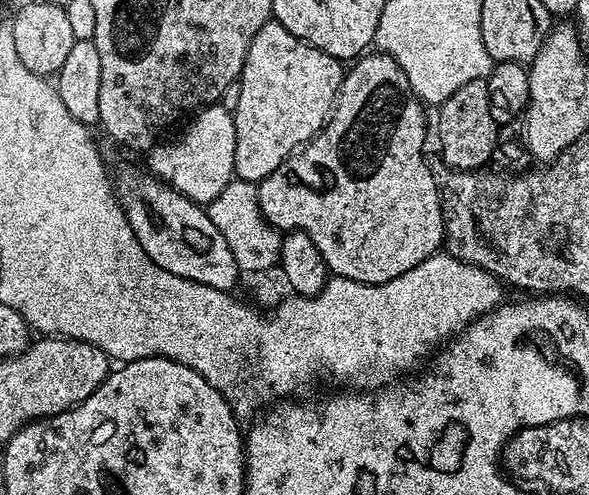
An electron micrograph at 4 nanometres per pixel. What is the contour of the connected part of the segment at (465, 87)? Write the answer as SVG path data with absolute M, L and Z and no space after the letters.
M485 79L470 80L470 84L462 84L454 96L450 96L445 102L439 103L440 123L435 123L434 134L440 137L440 154L443 165L451 166L453 170L479 170L487 167L492 158L492 153L498 150L498 123L490 112L490 92Z

